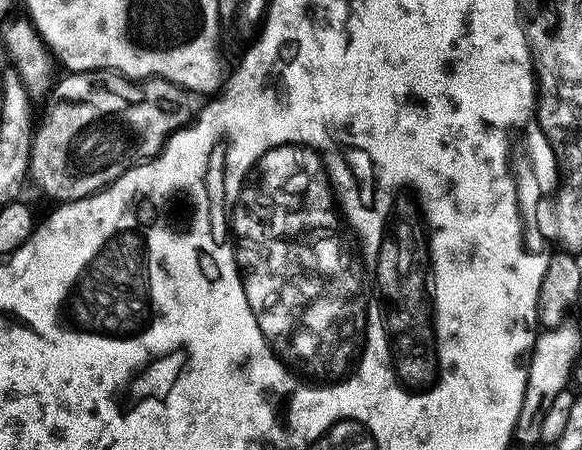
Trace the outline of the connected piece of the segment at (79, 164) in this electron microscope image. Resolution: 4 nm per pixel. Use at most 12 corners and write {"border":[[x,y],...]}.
{"border":[[69,72],[29,143],[57,204],[149,161],[195,114],[164,80]]}

